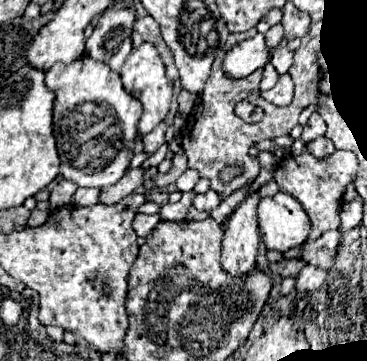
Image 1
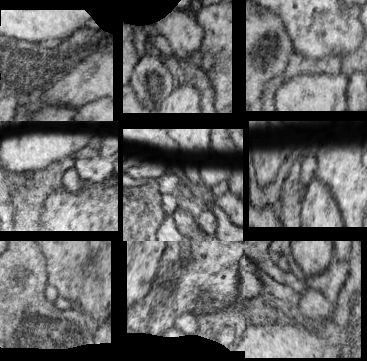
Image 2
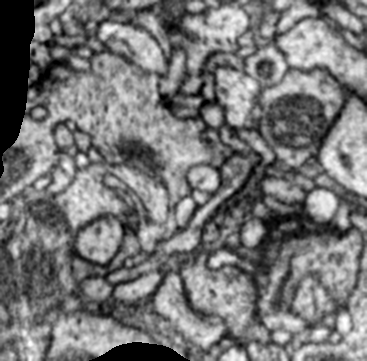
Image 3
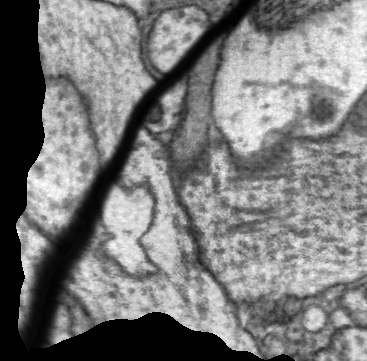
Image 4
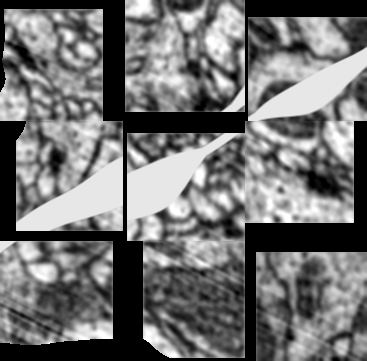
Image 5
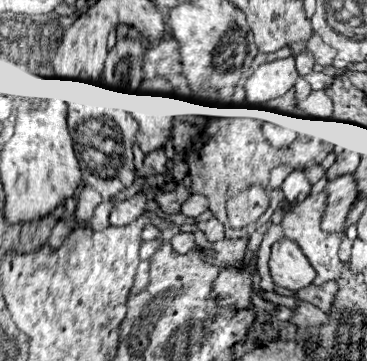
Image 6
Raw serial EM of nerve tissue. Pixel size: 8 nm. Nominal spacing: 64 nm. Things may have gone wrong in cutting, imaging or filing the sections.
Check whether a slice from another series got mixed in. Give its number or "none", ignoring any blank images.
4

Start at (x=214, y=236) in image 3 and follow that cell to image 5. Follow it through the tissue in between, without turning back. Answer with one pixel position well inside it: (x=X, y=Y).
(x=200, y=205)

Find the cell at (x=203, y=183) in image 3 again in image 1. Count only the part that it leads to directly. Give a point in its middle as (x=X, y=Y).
(x=187, y=181)

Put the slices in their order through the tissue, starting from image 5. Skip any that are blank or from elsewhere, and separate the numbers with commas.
5, 1, 6, 2, 3

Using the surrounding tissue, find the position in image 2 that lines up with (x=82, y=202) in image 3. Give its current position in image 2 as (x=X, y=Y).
(x=344, y=180)

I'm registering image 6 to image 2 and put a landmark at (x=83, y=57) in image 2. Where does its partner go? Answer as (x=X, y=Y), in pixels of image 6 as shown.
(x=65, y=27)

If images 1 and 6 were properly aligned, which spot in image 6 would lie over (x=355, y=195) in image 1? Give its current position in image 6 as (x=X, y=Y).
(x=358, y=245)

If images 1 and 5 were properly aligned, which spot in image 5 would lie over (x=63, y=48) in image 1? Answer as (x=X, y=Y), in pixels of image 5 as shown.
(x=323, y=49)

